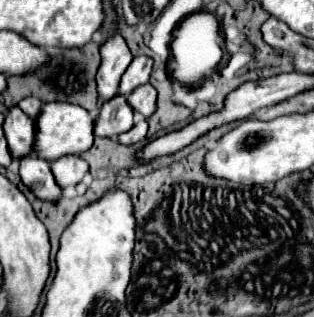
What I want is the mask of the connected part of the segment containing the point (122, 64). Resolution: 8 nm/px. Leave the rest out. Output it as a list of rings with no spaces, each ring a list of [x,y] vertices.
[[[114,33],[100,47],[100,57],[102,57],[102,65],[100,65],[98,75],[96,75],[98,95],[104,101],[108,101],[112,95],[118,93],[120,77],[126,71],[126,67],[130,65],[132,53],[130,53],[126,41],[118,33]]]

